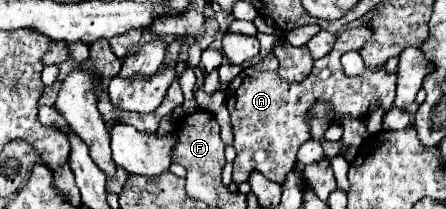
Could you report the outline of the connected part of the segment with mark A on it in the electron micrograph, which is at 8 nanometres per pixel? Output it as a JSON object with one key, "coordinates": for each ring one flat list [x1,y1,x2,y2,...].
{"coordinates":[[368,26,348,28,338,34,332,52,314,62,312,74,304,82,286,82,278,76,278,60,270,54,264,62,244,68,226,90,226,106,232,120,234,132,234,172,232,180,236,184,248,180,252,170,262,172,268,180,282,184,290,168,296,164,298,146,310,140,310,128,306,124,306,112,316,100,328,100,334,106,334,120,342,114,350,114,352,118,366,118,374,106,382,104,384,110,390,110,390,104,396,96,396,74,386,74,384,68,372,72,366,70,358,78,348,78,342,70,340,56,348,50,362,48,370,38]]}

